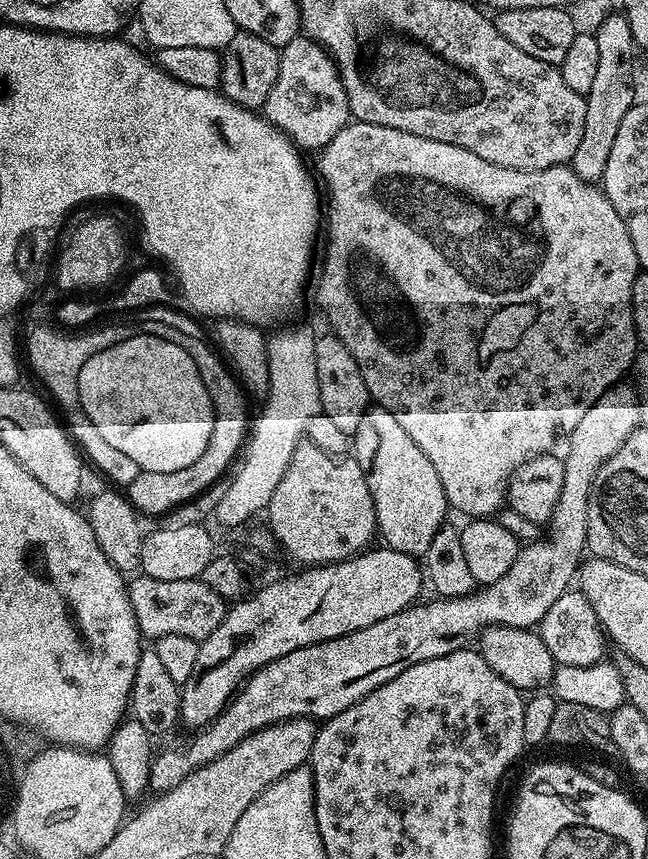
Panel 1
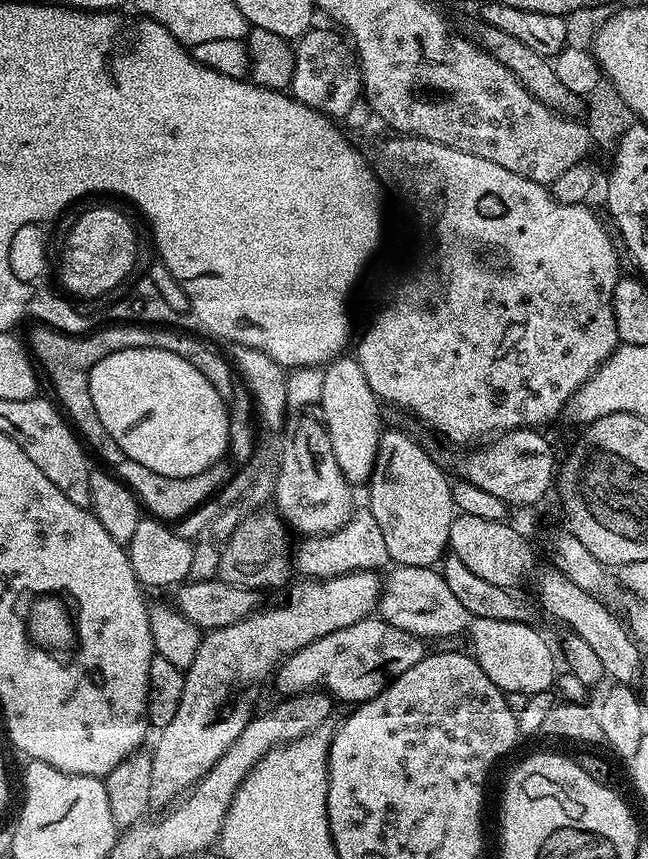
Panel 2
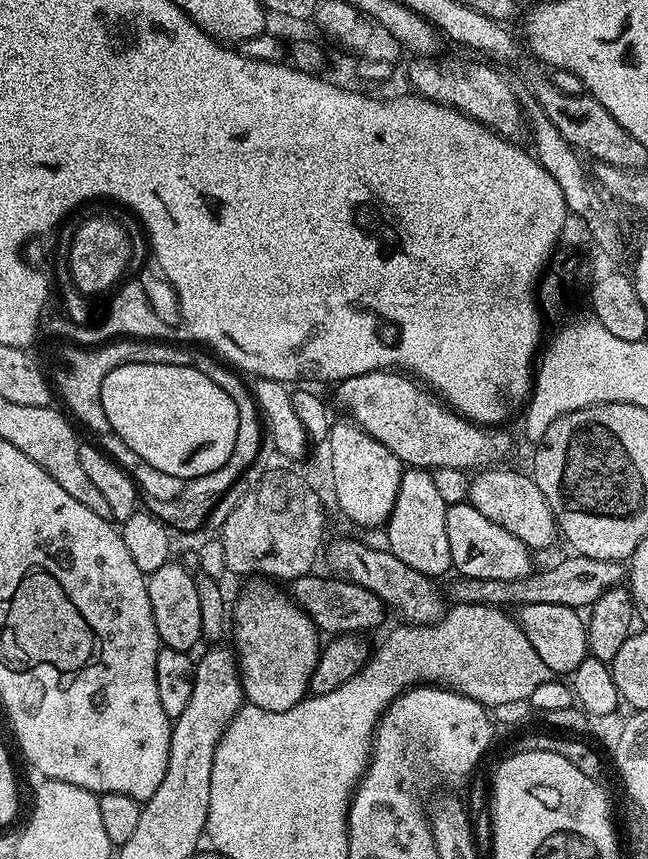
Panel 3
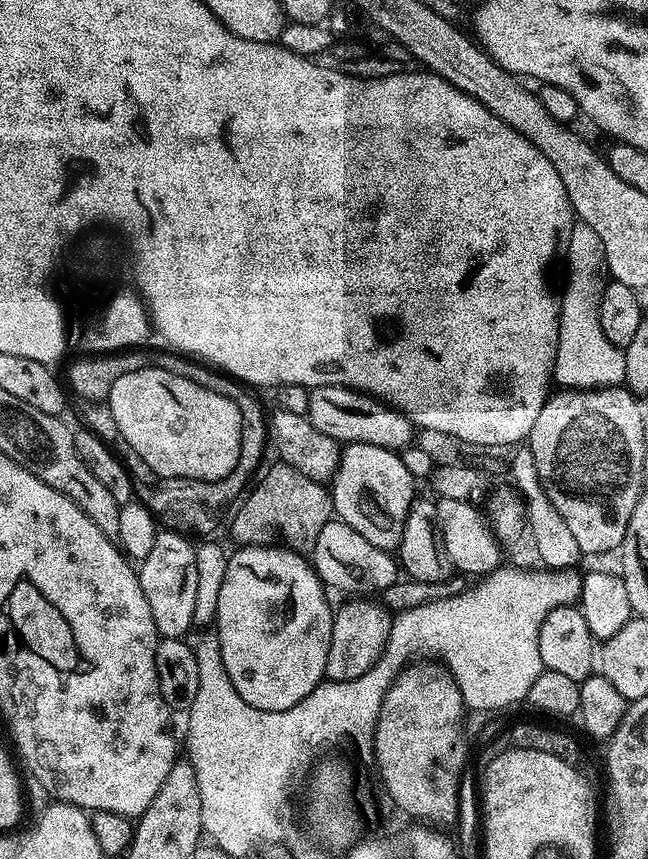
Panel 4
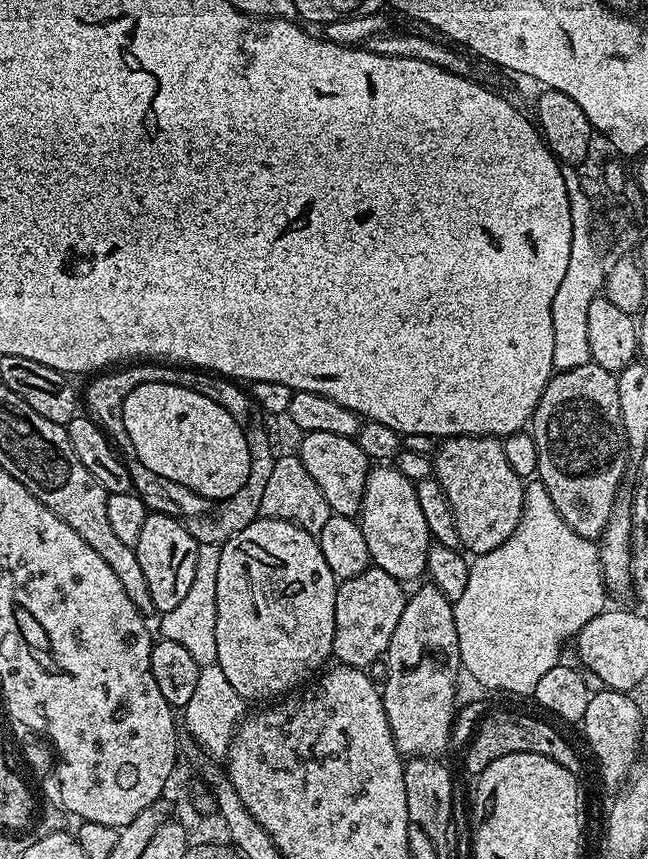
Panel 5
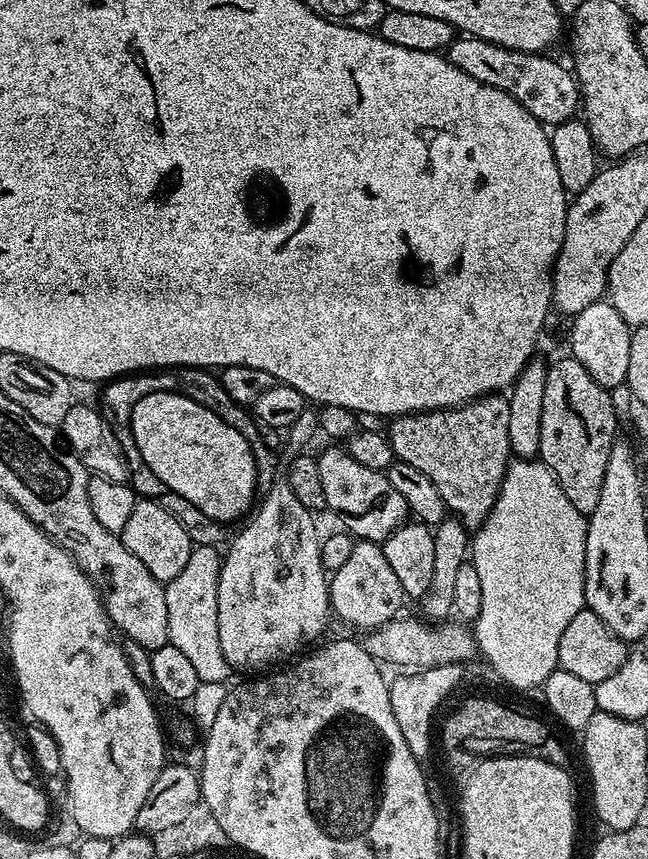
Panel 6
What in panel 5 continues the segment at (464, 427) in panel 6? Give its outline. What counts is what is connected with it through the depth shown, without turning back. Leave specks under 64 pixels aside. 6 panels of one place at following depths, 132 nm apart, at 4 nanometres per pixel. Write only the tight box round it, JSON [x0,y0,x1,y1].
[434,436,525,557]

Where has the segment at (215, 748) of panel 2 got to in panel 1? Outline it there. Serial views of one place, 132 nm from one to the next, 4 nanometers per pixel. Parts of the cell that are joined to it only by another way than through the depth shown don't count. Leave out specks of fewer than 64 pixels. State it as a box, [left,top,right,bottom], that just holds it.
[180,547,426,730]

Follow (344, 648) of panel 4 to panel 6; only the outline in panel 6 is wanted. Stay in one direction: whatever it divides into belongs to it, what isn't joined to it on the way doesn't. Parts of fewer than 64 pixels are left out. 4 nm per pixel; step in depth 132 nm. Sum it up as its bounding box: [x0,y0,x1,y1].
[328,540,406,632]

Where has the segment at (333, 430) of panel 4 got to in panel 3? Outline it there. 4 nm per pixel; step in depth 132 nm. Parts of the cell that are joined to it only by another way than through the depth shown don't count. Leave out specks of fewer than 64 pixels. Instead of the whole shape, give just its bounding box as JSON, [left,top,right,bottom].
[335,370,512,470]

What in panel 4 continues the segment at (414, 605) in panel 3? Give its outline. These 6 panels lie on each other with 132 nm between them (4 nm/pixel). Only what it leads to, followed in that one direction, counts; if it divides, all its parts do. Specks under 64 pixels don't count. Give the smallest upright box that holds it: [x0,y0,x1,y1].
[310,518,398,598]

